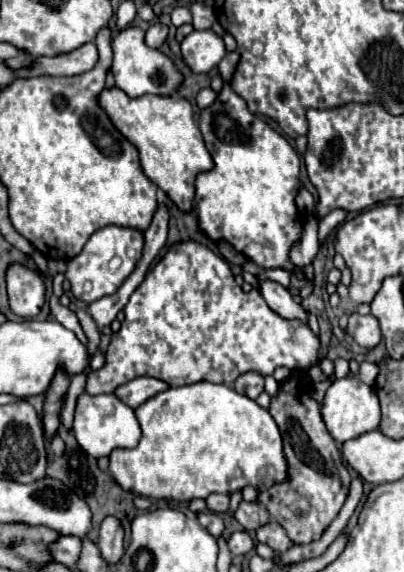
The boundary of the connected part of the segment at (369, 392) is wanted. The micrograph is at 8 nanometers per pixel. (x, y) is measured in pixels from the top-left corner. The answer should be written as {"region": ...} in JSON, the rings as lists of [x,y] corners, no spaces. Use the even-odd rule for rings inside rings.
{"region":[[[352,375],[344,377],[344,379],[336,379],[330,385],[330,389],[326,391],[326,397],[320,405],[320,411],[322,411],[322,419],[326,423],[326,429],[336,439],[336,443],[346,443],[372,429],[378,429],[380,419],[382,419],[380,399],[378,399],[374,387],[362,383],[358,377],[352,377]]]}

